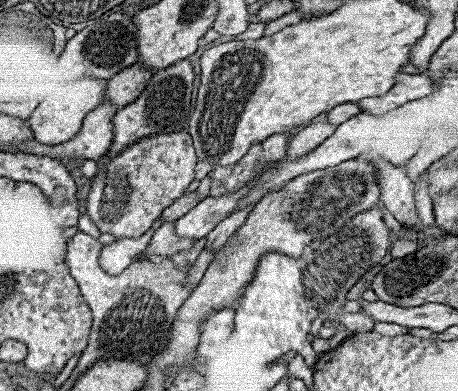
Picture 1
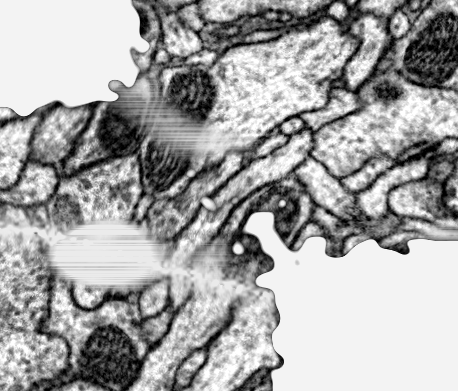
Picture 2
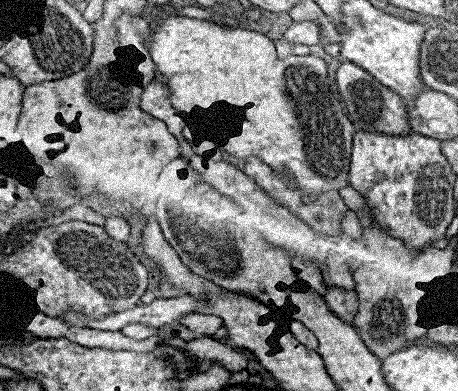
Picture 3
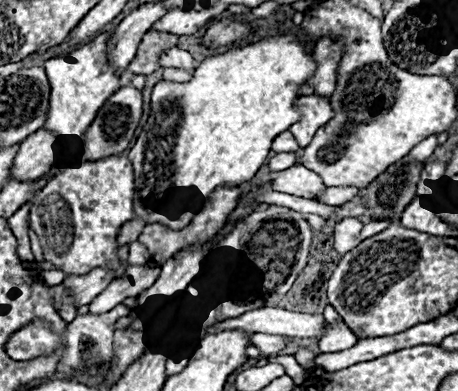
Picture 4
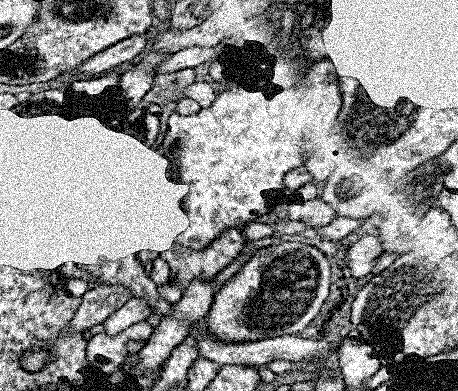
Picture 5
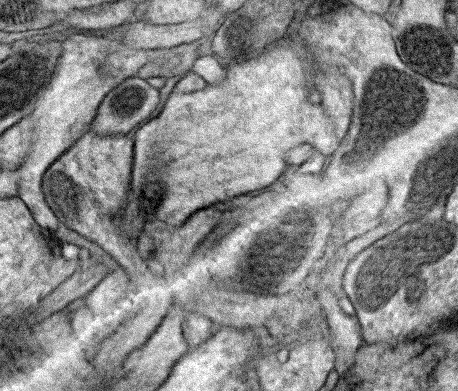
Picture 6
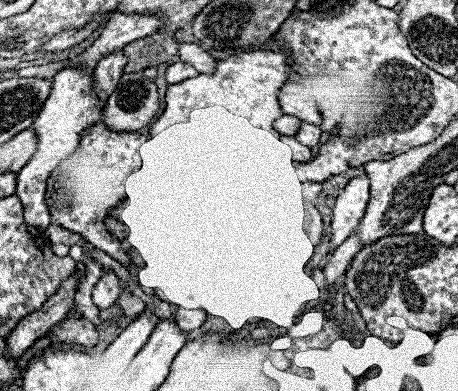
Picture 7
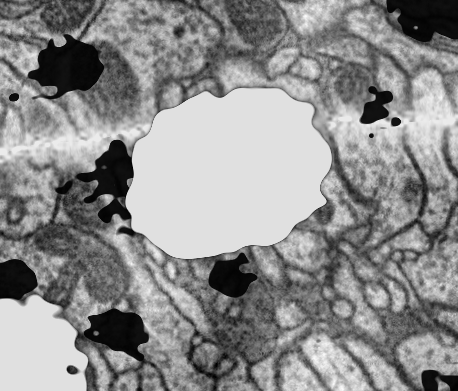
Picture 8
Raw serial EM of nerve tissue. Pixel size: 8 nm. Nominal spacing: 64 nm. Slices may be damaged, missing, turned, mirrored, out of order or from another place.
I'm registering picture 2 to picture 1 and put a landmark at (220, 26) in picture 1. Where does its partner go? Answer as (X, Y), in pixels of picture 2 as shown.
(174, 47)

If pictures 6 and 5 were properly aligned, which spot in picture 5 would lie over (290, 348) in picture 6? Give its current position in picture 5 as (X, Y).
(290, 380)

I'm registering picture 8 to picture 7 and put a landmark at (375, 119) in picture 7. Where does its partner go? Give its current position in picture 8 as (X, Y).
(127, 110)

